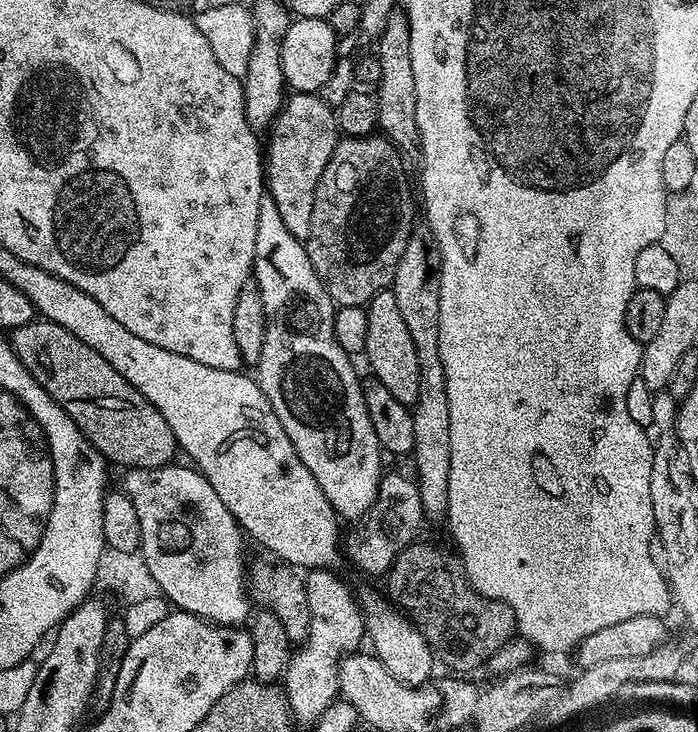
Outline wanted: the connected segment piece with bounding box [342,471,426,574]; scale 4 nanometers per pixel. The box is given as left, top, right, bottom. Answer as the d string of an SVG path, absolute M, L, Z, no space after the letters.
M385 471L380 478L378 494L368 512L360 517L352 533L347 533L342 544L342 552L352 564L357 564L364 572L387 573L392 561L403 548L417 539L416 531L426 517L422 510L422 498L418 498L418 486L411 475Z

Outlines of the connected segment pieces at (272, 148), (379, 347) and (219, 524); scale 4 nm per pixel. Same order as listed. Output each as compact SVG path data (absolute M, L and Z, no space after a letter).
M297 92L289 95L284 101L276 119L272 121L268 144L266 140L266 192L274 198L278 206L278 214L282 214L282 222L286 222L286 230L294 234L294 238L307 241L310 234L310 218L314 214L314 190L318 190L318 182L322 178L322 170L326 170L326 162L336 149L338 125L333 105L328 104L319 94Z
M385 290L374 294L374 298L368 301L366 307L368 309L366 346L363 355L368 356L368 364L372 367L371 375L379 384L386 386L386 390L390 390L390 394L394 394L394 398L398 398L398 402L411 406L416 403L418 398L418 350L414 346L414 338L410 338L410 330L406 330L406 322L398 310L398 301L391 290Z
M176 467L134 468L123 473L123 491L132 499L140 519L141 545L152 544L150 563L156 570L168 564L208 564L208 580L176 580L176 592L162 592L169 605L214 624L243 625L250 616L246 564L244 568L240 557L245 533L199 470Z

